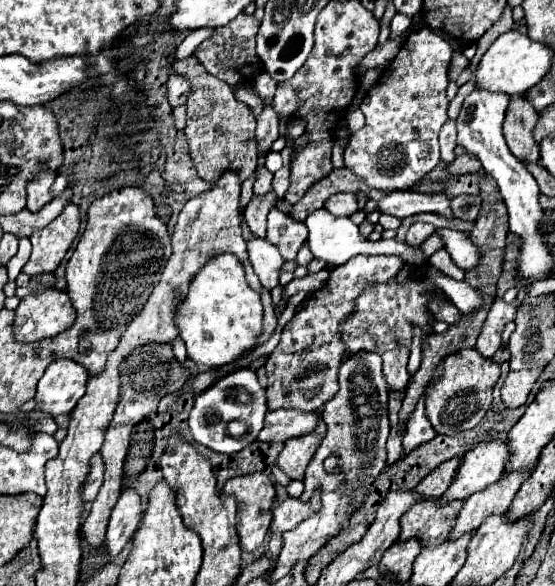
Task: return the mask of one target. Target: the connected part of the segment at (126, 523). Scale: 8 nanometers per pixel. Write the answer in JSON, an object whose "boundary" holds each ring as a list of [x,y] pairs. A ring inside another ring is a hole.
{"boundary":[[[128,487],[118,497],[118,503],[112,509],[108,531],[106,531],[106,547],[110,559],[116,557],[128,539],[134,535],[142,519],[142,501],[134,487]]]}

